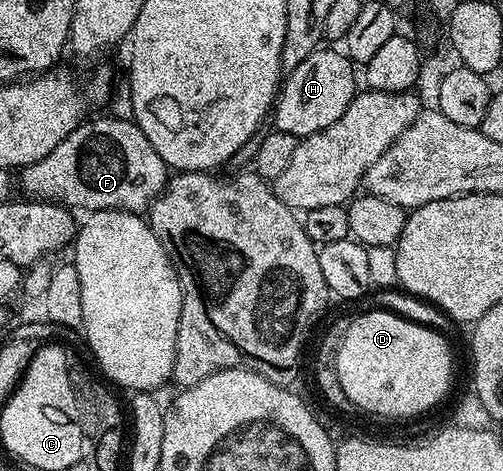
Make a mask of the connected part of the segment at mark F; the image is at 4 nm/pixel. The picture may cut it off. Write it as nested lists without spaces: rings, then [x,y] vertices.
[[[104,114],[98,120],[86,119],[47,158],[26,164],[19,172],[19,188],[37,202],[56,202],[70,209],[86,208],[86,213],[115,208],[123,212],[144,213],[154,198],[165,191],[171,175],[170,165],[155,154],[147,134],[132,120],[119,120]]]

